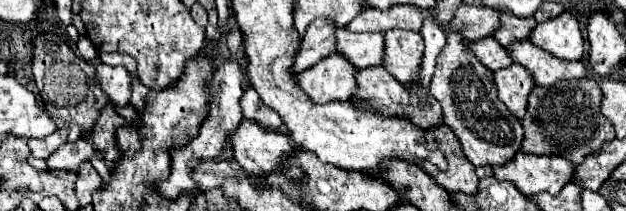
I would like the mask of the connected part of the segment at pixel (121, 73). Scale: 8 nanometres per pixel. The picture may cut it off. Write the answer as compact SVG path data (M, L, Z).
M98 63L96 81L116 107L126 107L130 103L132 79L124 67L112 67L106 63Z

